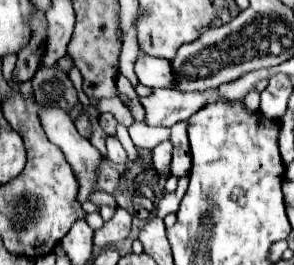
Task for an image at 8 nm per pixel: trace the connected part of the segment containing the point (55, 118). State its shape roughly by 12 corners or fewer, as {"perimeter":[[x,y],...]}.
{"perimeter":[[45,106],[41,126],[61,148],[81,184],[93,190],[103,156],[77,132],[69,112]]}

